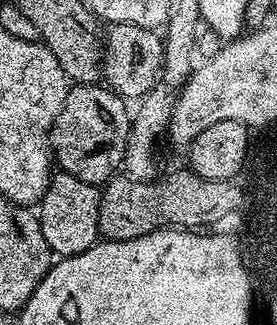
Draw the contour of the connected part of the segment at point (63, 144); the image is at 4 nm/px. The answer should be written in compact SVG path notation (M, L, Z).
M74 83L53 123L51 156L56 167L88 184L101 186L114 179L113 171L122 167L129 141L131 112L125 107L122 97L100 83Z

